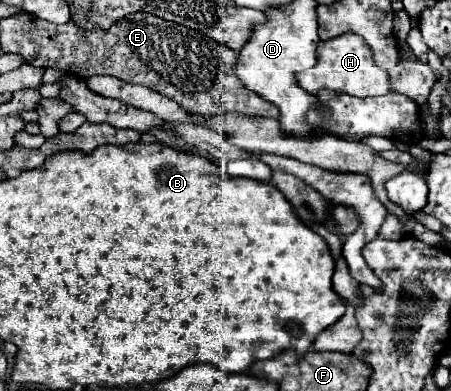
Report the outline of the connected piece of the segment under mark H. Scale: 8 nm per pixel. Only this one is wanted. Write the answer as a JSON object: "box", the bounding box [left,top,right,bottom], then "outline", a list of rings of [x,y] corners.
{"box":[298,34,390,98],"outline":[[[342,34],[338,38],[326,40],[318,44],[316,50],[316,66],[298,72],[298,84],[302,88],[306,88],[310,94],[316,94],[320,90],[334,90],[334,92],[344,92],[350,96],[358,96],[358,98],[366,98],[366,96],[380,96],[390,92],[390,76],[384,68],[378,68],[374,58],[372,58],[372,50],[368,48],[368,44],[364,42],[362,36],[358,34]]]}

